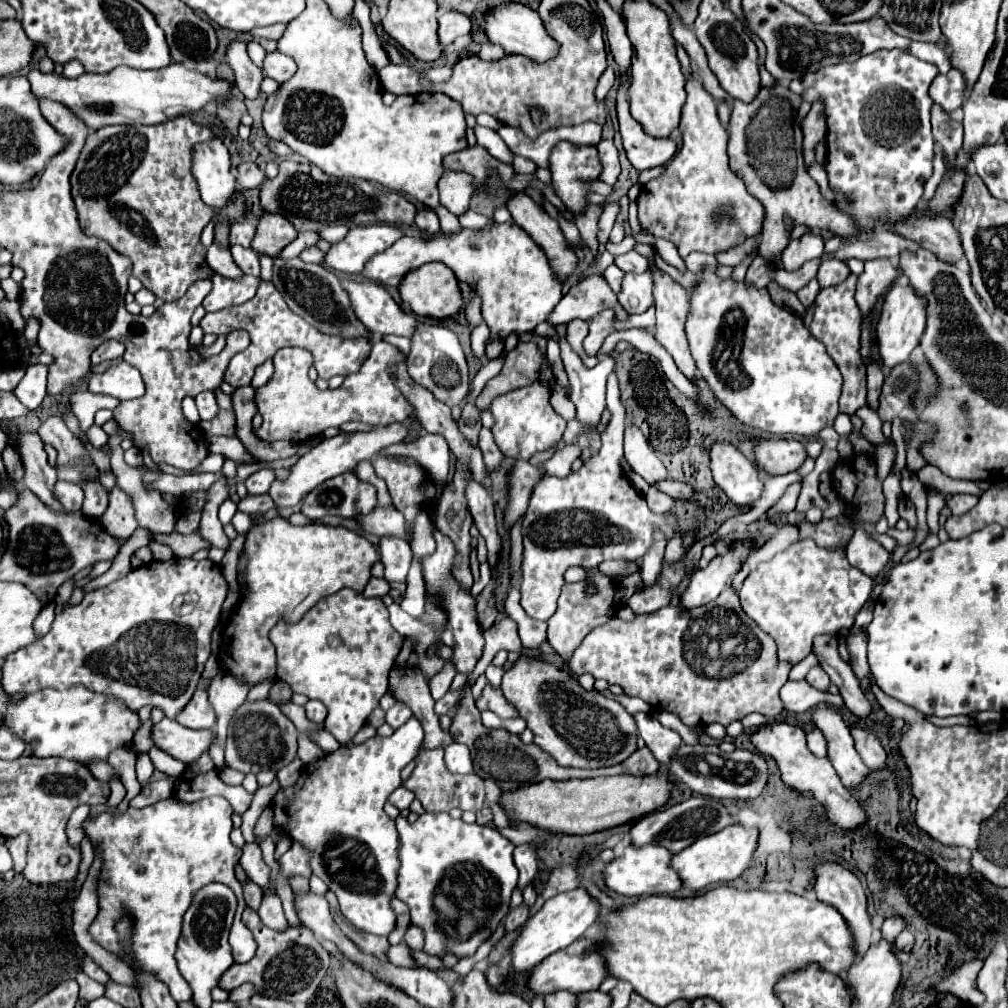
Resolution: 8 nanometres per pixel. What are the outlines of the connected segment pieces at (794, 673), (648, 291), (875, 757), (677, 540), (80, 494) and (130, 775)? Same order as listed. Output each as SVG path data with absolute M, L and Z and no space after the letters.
M810 653L804 661L800 661L800 663L796 663L796 665L792 667L792 671L790 671L790 679L792 679L792 681L800 681L800 679L804 679L806 671L810 669L810 665L816 665L816 663L818 663L818 661L816 661L814 653Z
M624 273L618 301L630 315L644 313L652 305L652 273Z
M850 727L850 733L854 739L854 747L860 753L862 761L866 763L866 767L870 767L870 769L882 767L886 761L886 753L884 753L878 737L866 729L860 729L860 727Z
M676 531L666 546L664 558L668 563L673 563L674 561L678 561L682 555L682 532Z
M56 481L54 485L54 493L58 497L58 501L70 509L70 511L80 511L82 509L82 501L84 501L84 491L70 483L70 481Z
M122 747L122 749L116 749L116 751L108 757L108 763L118 771L118 775L120 775L120 779L122 779L126 791L128 791L126 797L115 811L115 813L123 813L128 809L130 799L136 797L136 795L140 793L140 789L142 789L142 785L138 783L138 779L136 779L136 775L134 775L136 755L134 755L130 749Z

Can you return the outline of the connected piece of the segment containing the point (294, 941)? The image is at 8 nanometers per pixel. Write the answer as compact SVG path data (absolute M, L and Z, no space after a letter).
M250 907L244 909L242 921L252 931L258 943L258 949L256 949L256 955L248 963L234 963L220 977L220 987L230 991L246 981L252 981L260 995L284 999L290 1003L308 1001L316 993L320 981L326 977L330 969L330 955L320 947L314 933L306 927L288 927L284 933L272 931L260 923L258 913L252 911Z

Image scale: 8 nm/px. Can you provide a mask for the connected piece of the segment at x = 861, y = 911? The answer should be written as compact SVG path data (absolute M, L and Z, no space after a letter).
M818 861L816 867L814 867L814 889L816 889L816 895L822 903L828 903L828 905L836 907L844 915L844 919L848 921L848 925L854 933L856 951L858 951L858 955L862 955L870 945L872 925L870 925L870 915L866 911L866 893L862 889L862 883L858 881L858 877L850 869L842 867L840 863Z

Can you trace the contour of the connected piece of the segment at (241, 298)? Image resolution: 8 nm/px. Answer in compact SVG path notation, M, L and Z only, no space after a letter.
M220 273L210 275L212 291L202 301L206 311L220 311L232 305L240 305L250 301L256 295L256 289L260 287L260 277L244 275L240 281L232 281L222 277Z

